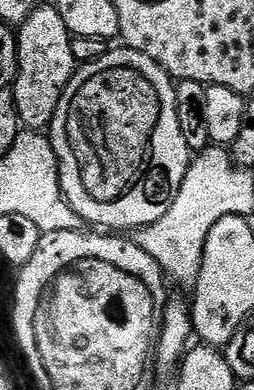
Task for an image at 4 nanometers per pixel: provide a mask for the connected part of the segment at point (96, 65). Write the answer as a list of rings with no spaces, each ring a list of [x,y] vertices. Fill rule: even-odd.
[[[119,48],[77,68],[56,108],[50,136],[69,207],[89,226],[135,231],[170,211],[194,154],[178,123],[177,82],[154,59]]]

